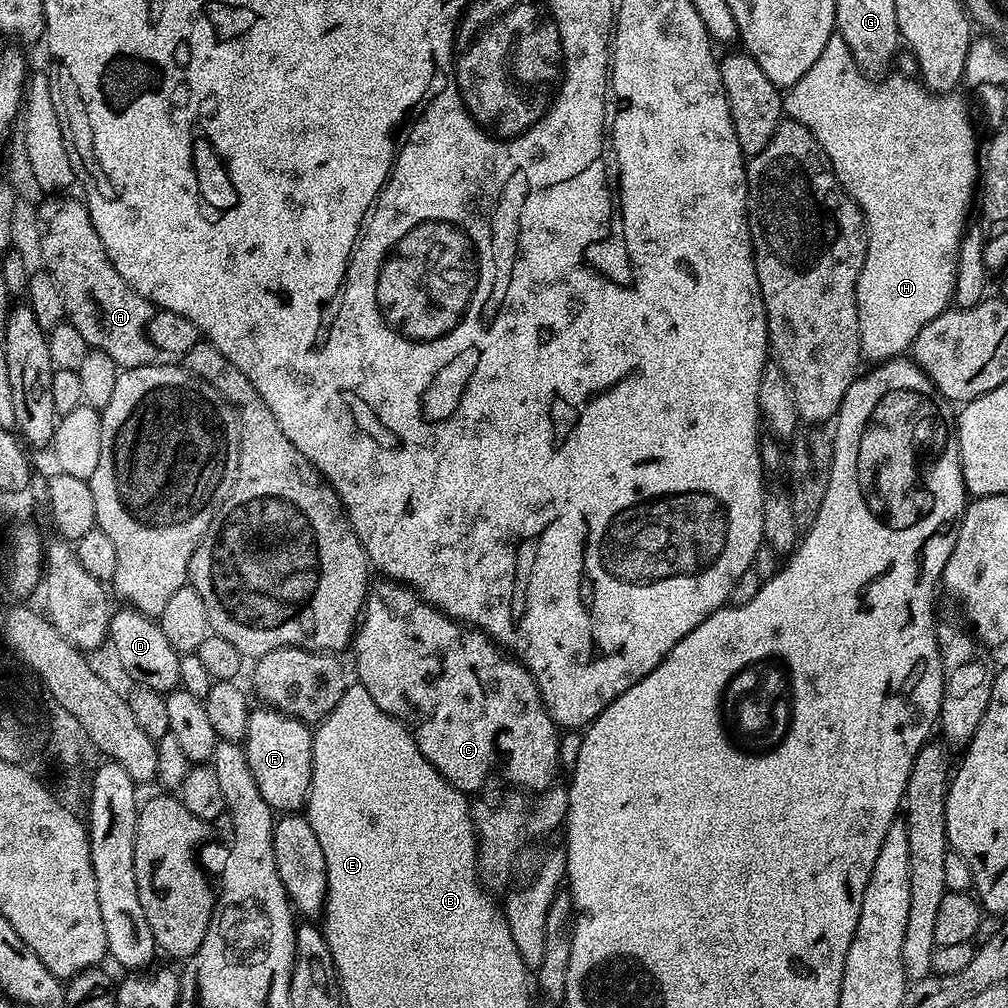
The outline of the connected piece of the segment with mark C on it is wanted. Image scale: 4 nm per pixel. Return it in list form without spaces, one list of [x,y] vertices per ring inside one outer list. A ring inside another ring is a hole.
[[[380,578],[369,587],[368,590],[368,599],[364,601],[364,610],[362,613],[362,619],[359,621],[355,637],[350,645],[350,652],[353,652],[356,655],[356,676],[355,679],[358,681],[361,686],[366,689],[366,691],[370,694],[370,698],[374,698],[374,702],[378,702],[378,706],[385,712],[386,714],[390,714],[395,718],[395,720],[406,722],[407,727],[410,729],[413,738],[416,740],[416,745],[418,746],[418,750],[422,750],[422,754],[428,759],[430,762],[430,766],[434,766],[434,770],[438,770],[438,774],[442,774],[442,778],[446,778],[446,782],[450,782],[457,790],[463,792],[465,794],[473,794],[472,792],[476,792],[480,787],[483,786],[484,783],[487,782],[488,779],[491,778],[492,775],[497,772],[498,775],[501,776],[502,779],[505,780],[506,783],[512,784],[508,786],[515,786],[520,790],[527,790],[532,794],[539,794],[544,791],[545,788],[549,787],[553,783],[552,775],[555,774],[556,770],[558,771],[558,761],[559,761],[559,746],[561,733],[558,731],[558,725],[552,721],[550,718],[550,714],[544,708],[544,703],[542,702],[542,698],[540,697],[540,691],[538,690],[538,686],[534,682],[534,678],[529,672],[527,672],[524,668],[524,665],[520,663],[519,660],[516,659],[515,656],[504,651],[503,648],[500,647],[499,644],[493,642],[485,632],[478,632],[475,628],[469,628],[460,623],[458,620],[452,620],[449,618],[445,612],[439,612],[437,608],[434,606],[430,606],[426,603],[426,601],[420,599],[419,596],[416,595],[415,592],[412,591],[411,588],[398,584],[394,580],[389,580],[387,578]]]

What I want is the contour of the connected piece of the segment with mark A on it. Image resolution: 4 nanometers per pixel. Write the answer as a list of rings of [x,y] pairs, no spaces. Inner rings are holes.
[[[56,194],[51,198],[44,198],[46,200],[38,204],[44,267],[58,282],[67,319],[76,327],[78,334],[86,338],[89,349],[110,354],[117,368],[123,370],[153,363],[158,356],[148,337],[148,323],[154,311],[153,305],[142,298],[142,294],[135,292],[110,262],[98,238],[98,230],[94,230],[87,203],[83,199],[71,200],[68,196],[70,195]]]

